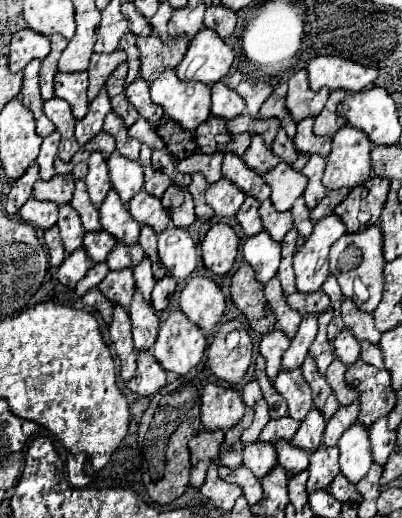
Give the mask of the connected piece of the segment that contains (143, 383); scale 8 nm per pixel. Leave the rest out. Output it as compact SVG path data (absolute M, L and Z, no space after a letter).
M140 352L138 354L138 370L136 376L128 382L128 388L140 396L152 396L160 392L168 384L166 372L150 352Z

